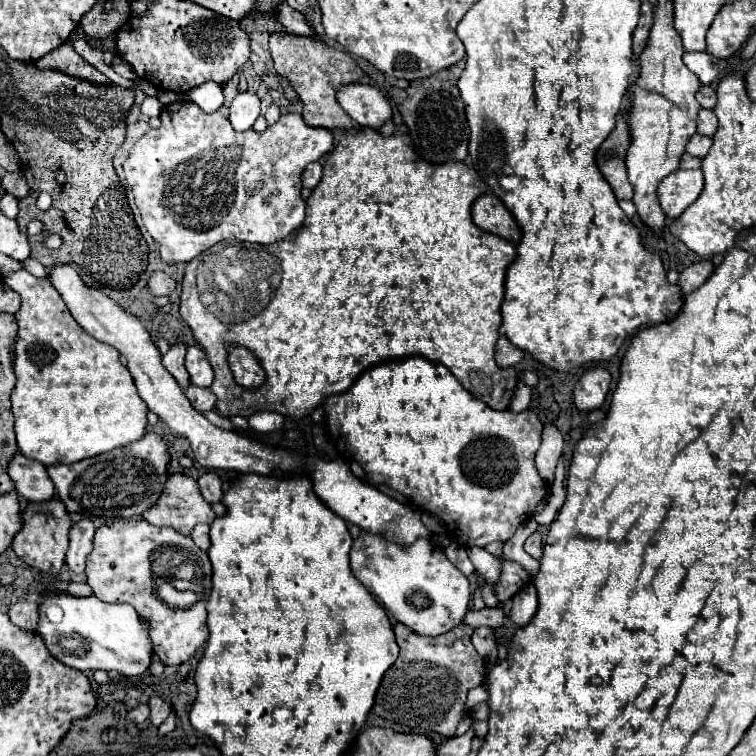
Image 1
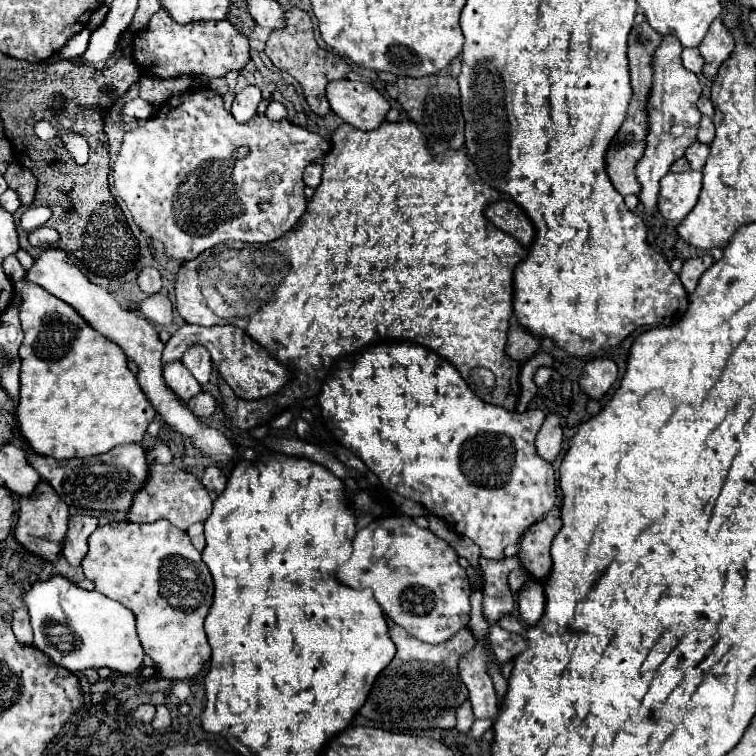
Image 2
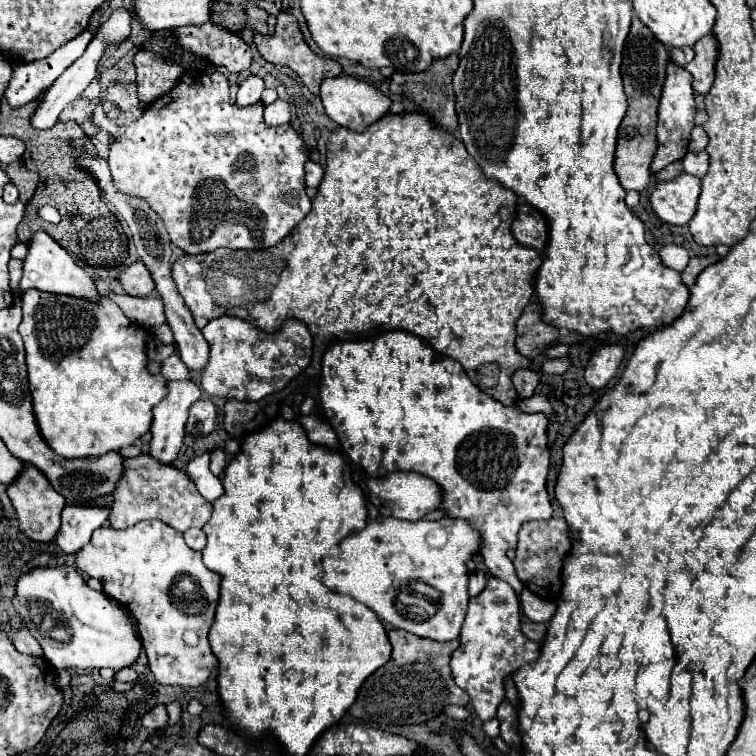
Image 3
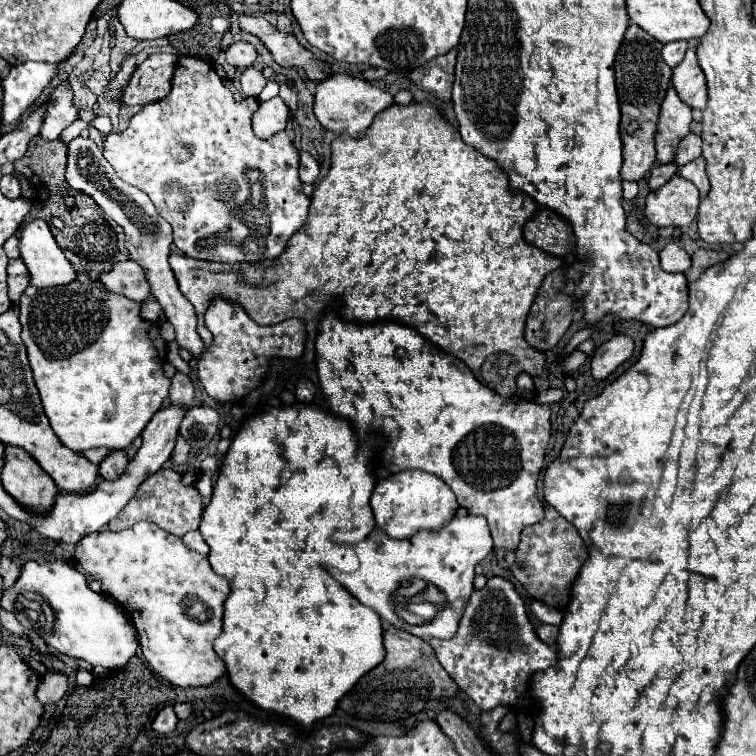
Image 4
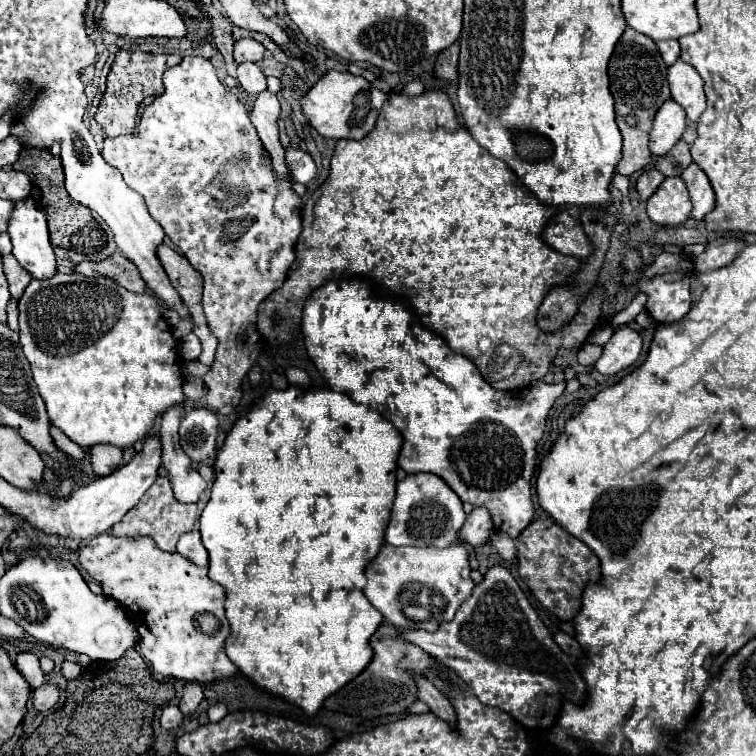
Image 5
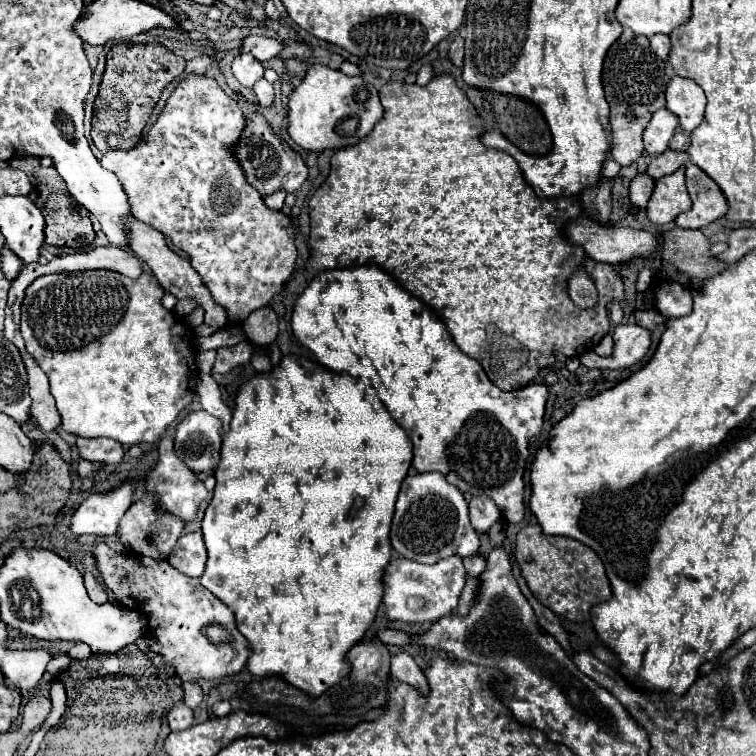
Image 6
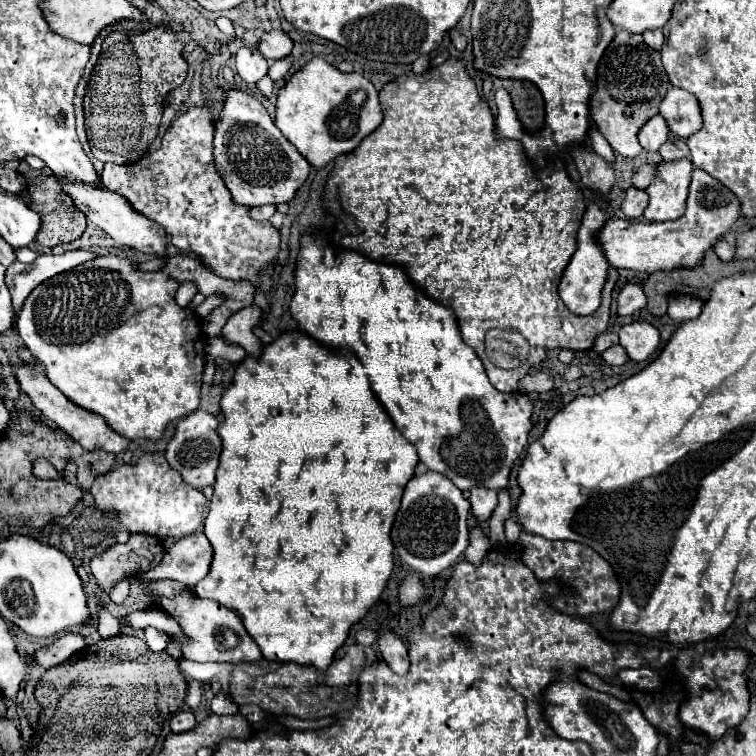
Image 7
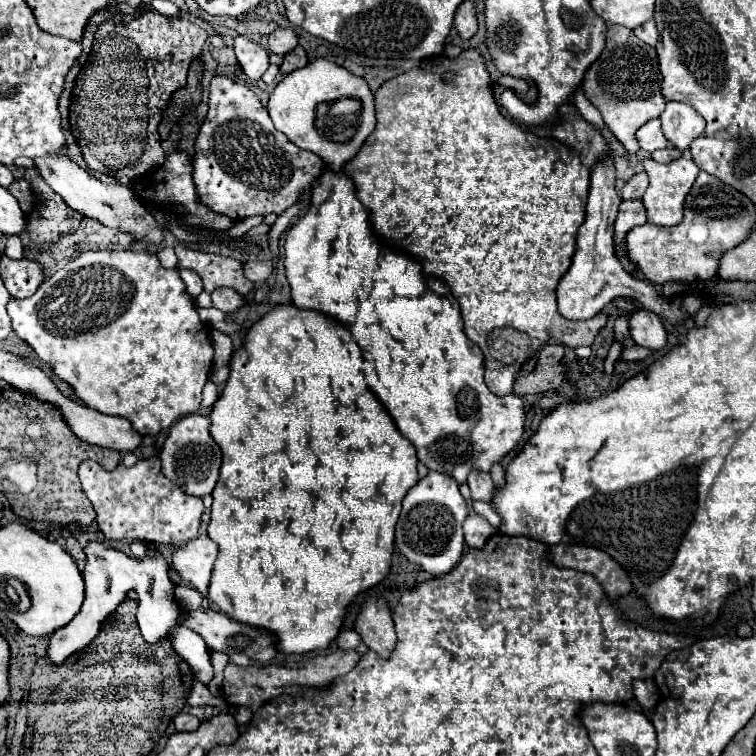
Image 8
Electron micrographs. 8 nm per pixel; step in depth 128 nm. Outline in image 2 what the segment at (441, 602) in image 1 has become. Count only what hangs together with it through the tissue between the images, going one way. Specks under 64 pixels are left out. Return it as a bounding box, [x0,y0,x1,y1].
[338,516,472,644]

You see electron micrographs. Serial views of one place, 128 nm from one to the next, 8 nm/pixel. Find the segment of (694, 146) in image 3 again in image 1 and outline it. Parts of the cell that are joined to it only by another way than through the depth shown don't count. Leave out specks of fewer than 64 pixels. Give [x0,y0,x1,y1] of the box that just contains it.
[696,108,718,136]

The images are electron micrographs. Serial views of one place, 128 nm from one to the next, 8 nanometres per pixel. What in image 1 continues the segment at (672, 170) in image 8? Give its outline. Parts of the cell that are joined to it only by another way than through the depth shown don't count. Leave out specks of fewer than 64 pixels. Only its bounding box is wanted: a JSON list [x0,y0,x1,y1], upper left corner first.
[658,170,702,218]

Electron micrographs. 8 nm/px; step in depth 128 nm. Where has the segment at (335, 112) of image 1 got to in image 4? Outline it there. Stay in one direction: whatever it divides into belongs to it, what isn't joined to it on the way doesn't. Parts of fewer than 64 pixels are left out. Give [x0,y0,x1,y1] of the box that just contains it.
[240,16,328,82]

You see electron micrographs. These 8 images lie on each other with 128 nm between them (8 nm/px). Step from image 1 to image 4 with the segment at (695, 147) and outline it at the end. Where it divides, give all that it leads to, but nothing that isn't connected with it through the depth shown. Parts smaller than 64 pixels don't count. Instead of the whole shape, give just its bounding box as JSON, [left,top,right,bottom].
[678,156,710,196]

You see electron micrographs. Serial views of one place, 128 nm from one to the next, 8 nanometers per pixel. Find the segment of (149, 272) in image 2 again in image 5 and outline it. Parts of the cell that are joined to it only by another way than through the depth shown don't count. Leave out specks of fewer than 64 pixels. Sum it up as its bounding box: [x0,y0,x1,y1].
[74,254,146,294]

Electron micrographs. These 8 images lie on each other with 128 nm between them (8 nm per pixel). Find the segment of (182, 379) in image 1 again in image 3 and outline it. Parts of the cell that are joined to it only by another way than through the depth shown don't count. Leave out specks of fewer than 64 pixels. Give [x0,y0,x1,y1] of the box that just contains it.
[150,380,202,464]

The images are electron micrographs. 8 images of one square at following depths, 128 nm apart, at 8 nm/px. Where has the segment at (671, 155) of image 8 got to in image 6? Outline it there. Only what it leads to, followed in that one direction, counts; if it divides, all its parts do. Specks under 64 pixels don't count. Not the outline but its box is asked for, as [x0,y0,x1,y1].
[670,130,690,150]

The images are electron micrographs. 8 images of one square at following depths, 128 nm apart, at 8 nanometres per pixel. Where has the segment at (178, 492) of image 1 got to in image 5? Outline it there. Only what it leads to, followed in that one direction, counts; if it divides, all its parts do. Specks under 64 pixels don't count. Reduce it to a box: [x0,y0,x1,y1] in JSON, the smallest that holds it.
[90,444,198,550]

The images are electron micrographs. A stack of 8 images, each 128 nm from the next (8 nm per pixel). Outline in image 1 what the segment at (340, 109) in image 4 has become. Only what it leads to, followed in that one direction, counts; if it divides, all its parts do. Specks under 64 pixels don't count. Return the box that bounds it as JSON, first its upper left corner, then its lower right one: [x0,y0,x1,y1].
[336,84,392,130]

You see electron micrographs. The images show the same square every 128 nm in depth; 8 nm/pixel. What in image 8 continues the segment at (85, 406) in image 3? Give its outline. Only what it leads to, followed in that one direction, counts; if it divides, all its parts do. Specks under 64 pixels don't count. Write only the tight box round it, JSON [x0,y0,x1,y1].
[8,250,214,434]

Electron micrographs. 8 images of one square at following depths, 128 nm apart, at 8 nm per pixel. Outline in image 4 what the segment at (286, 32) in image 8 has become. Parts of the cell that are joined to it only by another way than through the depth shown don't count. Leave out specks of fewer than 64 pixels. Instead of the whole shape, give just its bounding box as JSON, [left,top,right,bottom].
[224,40,256,68]

